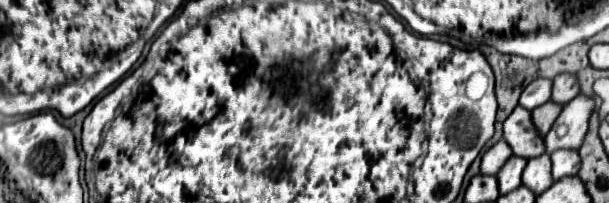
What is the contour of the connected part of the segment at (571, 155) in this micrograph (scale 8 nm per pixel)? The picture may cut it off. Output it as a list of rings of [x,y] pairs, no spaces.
[[[560,149],[560,151],[552,153],[550,159],[552,159],[552,177],[554,177],[554,181],[560,181],[562,177],[574,177],[580,169],[578,151]]]

